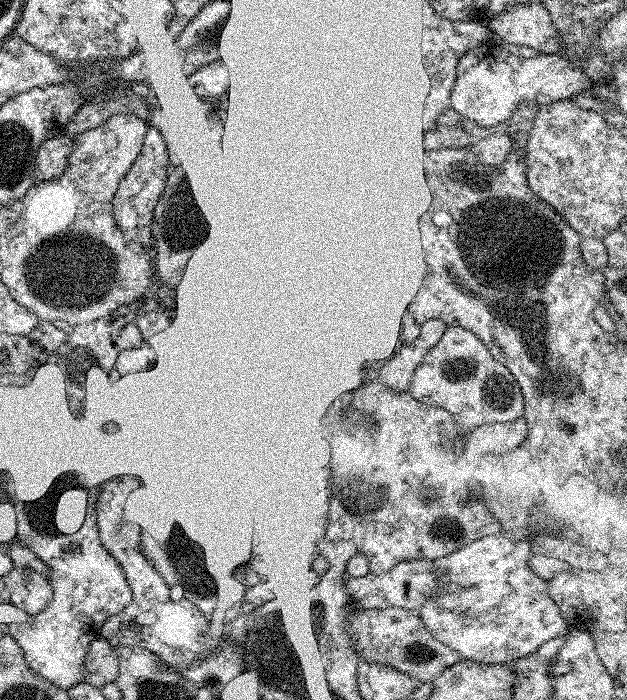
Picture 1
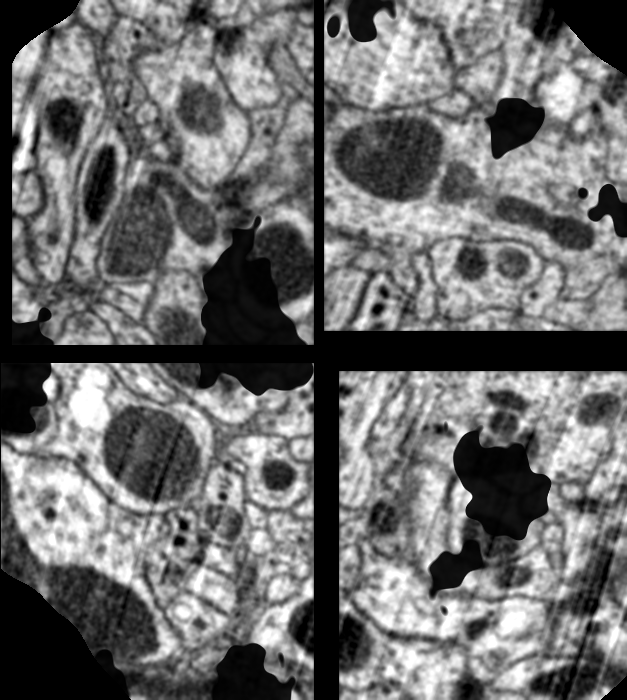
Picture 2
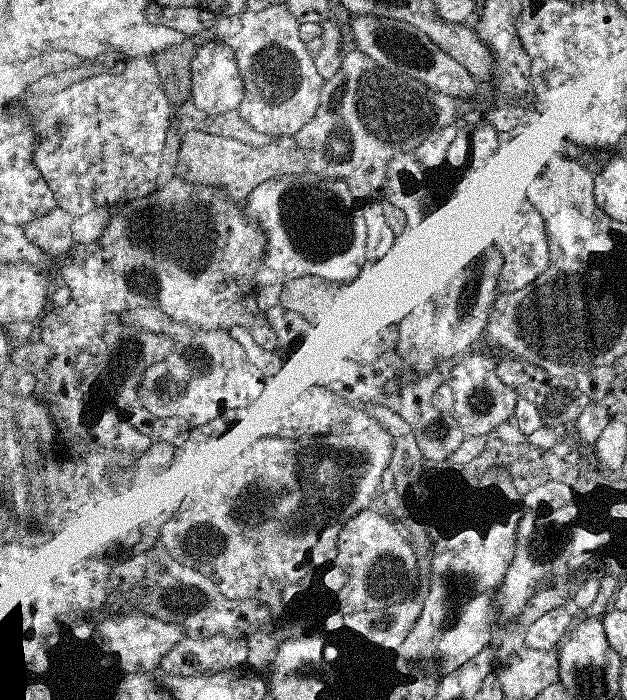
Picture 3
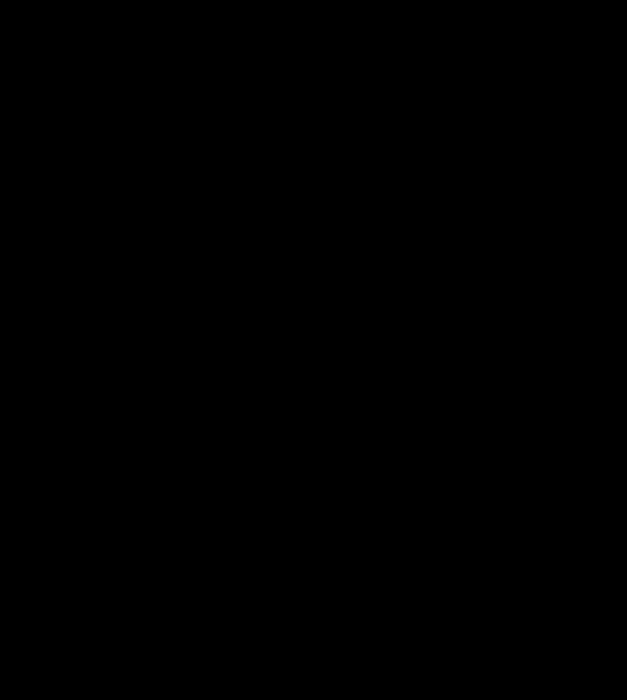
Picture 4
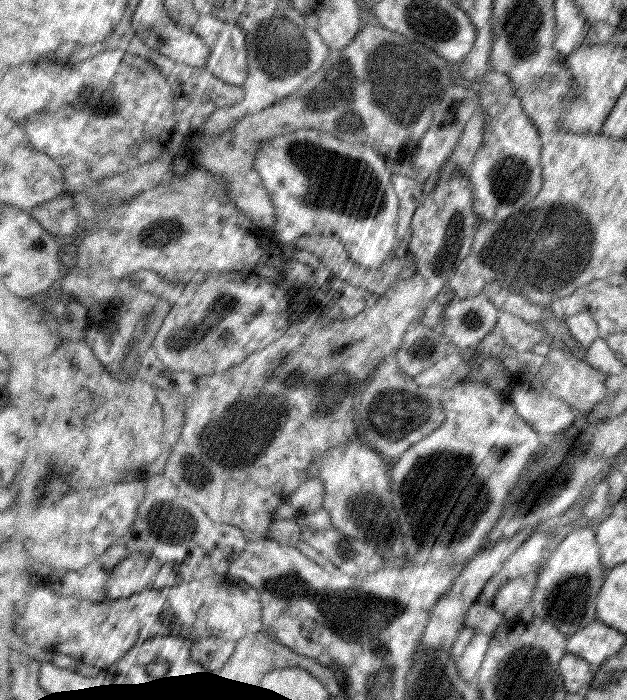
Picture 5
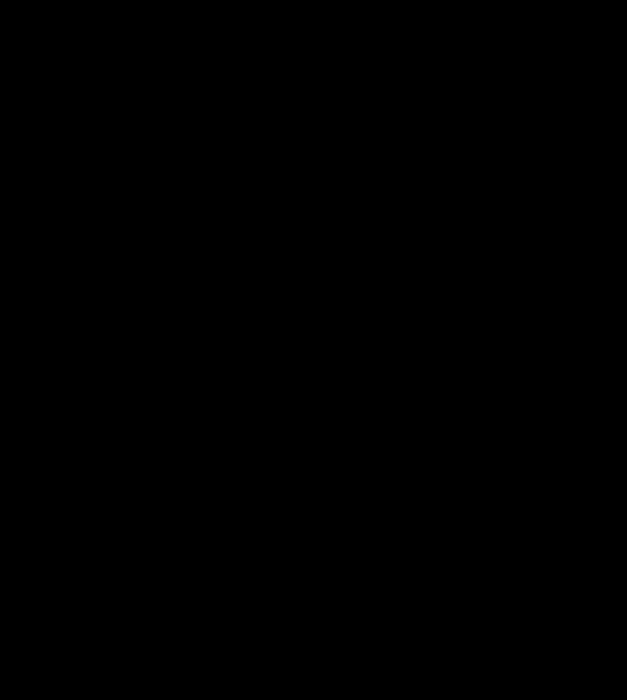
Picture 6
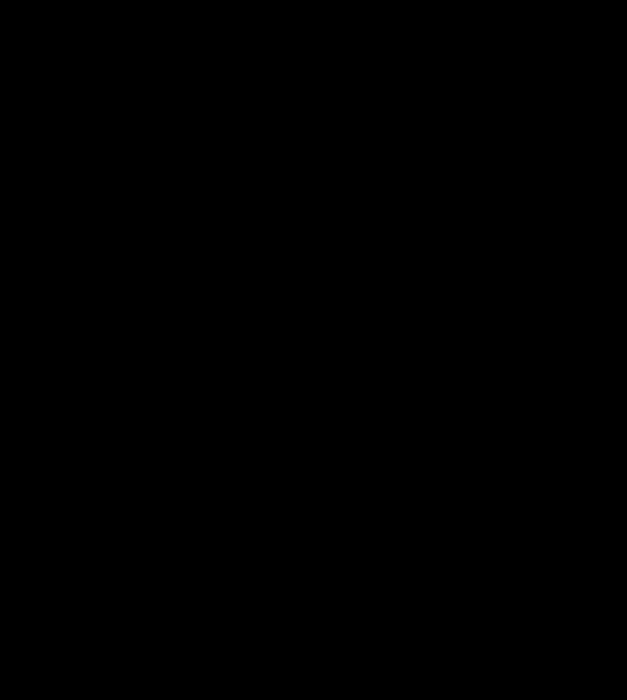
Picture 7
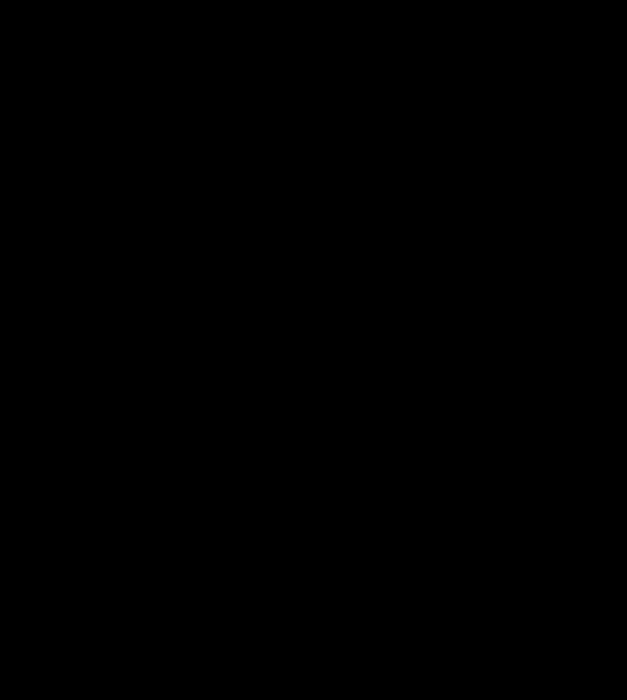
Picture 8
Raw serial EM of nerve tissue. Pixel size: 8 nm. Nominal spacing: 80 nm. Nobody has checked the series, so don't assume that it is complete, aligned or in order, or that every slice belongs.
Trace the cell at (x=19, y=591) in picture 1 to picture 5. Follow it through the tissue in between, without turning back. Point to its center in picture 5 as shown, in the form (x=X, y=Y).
(x=528, y=558)

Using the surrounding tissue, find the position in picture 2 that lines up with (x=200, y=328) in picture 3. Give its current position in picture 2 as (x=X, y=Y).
(x=451, y=237)

